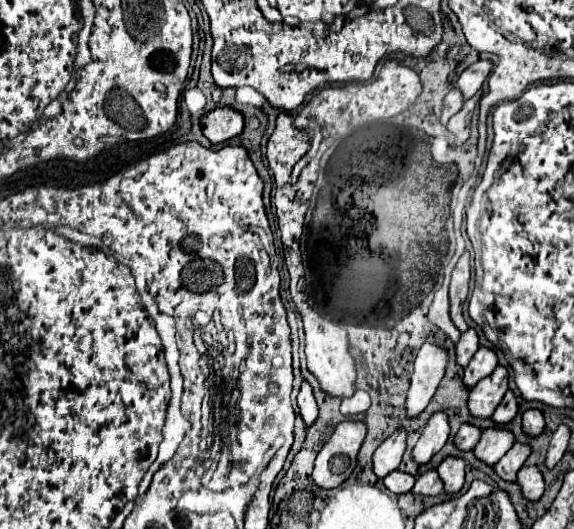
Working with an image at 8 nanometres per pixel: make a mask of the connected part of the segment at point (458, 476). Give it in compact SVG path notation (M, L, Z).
M447 457L439 467L439 477L445 483L447 493L457 493L465 481L465 459L461 457Z

